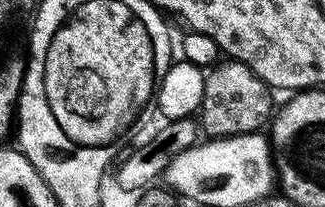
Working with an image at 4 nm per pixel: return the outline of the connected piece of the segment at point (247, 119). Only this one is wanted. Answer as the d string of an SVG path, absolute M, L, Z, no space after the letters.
M230 58L216 63L203 78L203 100L199 103L197 113L202 135L207 138L222 138L246 136L260 131L273 112L270 95L272 93L265 81L257 78L257 74L249 70L249 66Z

